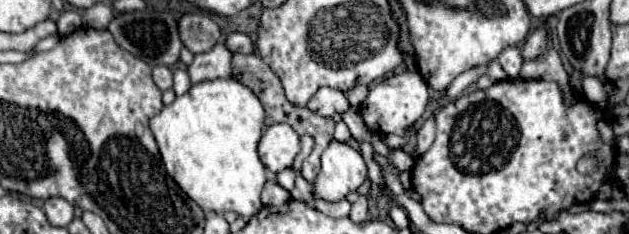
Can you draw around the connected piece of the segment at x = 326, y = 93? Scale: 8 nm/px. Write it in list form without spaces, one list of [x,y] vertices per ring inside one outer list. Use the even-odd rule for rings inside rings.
[[[320,88],[306,104],[312,112],[320,114],[320,116],[334,116],[336,112],[342,114],[350,108],[346,96],[342,90],[336,90],[336,88]]]

